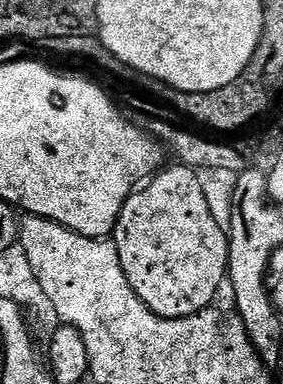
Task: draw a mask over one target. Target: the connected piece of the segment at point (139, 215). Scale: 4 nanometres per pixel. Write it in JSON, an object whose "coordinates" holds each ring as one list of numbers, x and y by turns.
{"coordinates":[[173,163,170,169,162,168,152,180,129,196,117,216,117,228,111,234,127,283,131,283,135,295,147,303,151,312,167,319,195,315,210,308,216,302,213,300,221,285,223,289,226,284,229,272,229,234,221,231,215,223,199,187,197,172,180,163]]}

